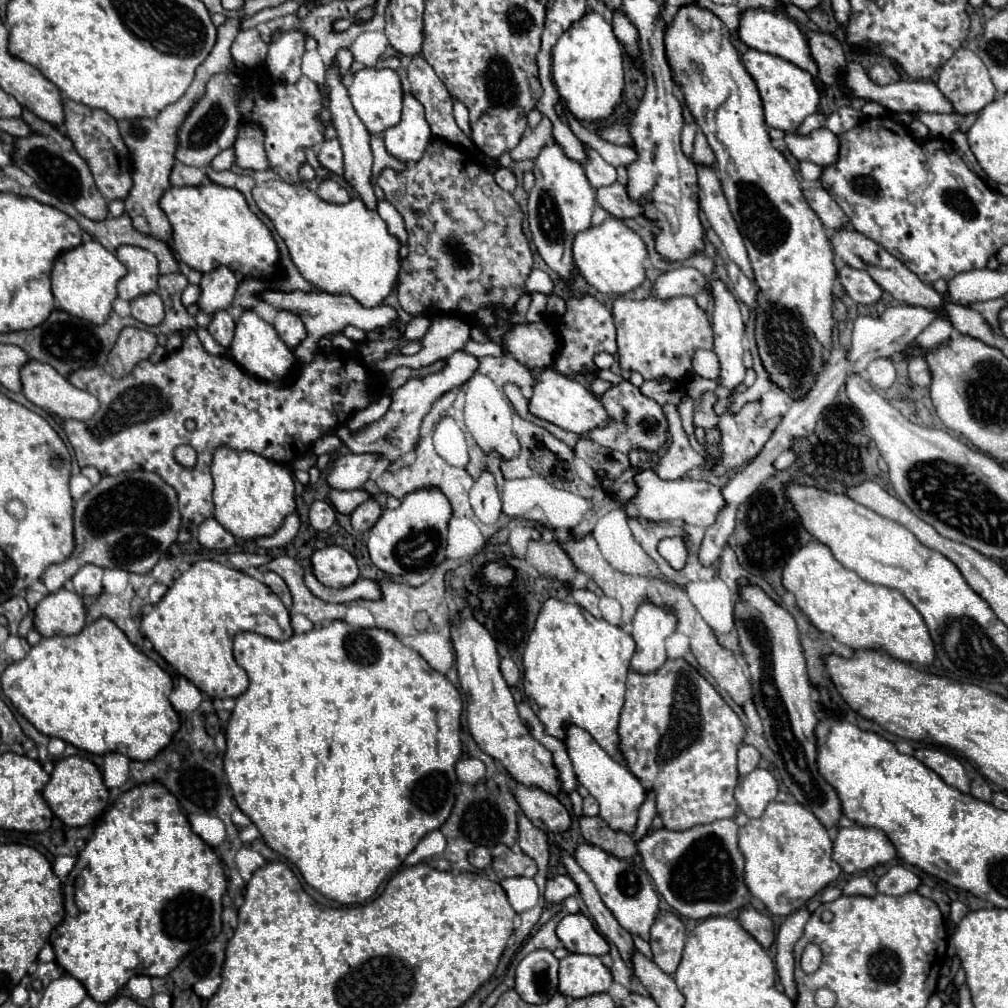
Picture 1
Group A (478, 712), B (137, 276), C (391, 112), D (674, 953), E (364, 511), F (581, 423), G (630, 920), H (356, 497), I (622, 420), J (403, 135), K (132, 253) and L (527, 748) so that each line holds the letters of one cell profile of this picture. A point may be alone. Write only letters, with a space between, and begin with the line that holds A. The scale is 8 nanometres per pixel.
A L
B K
C
D
E
F
G
H
I
J

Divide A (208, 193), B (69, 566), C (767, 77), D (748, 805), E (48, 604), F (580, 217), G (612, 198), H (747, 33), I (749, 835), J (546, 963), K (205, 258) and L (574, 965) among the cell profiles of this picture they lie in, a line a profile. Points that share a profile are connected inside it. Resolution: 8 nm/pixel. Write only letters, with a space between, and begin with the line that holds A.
A K
B
C
D
E
F
G
H
I
J
L

